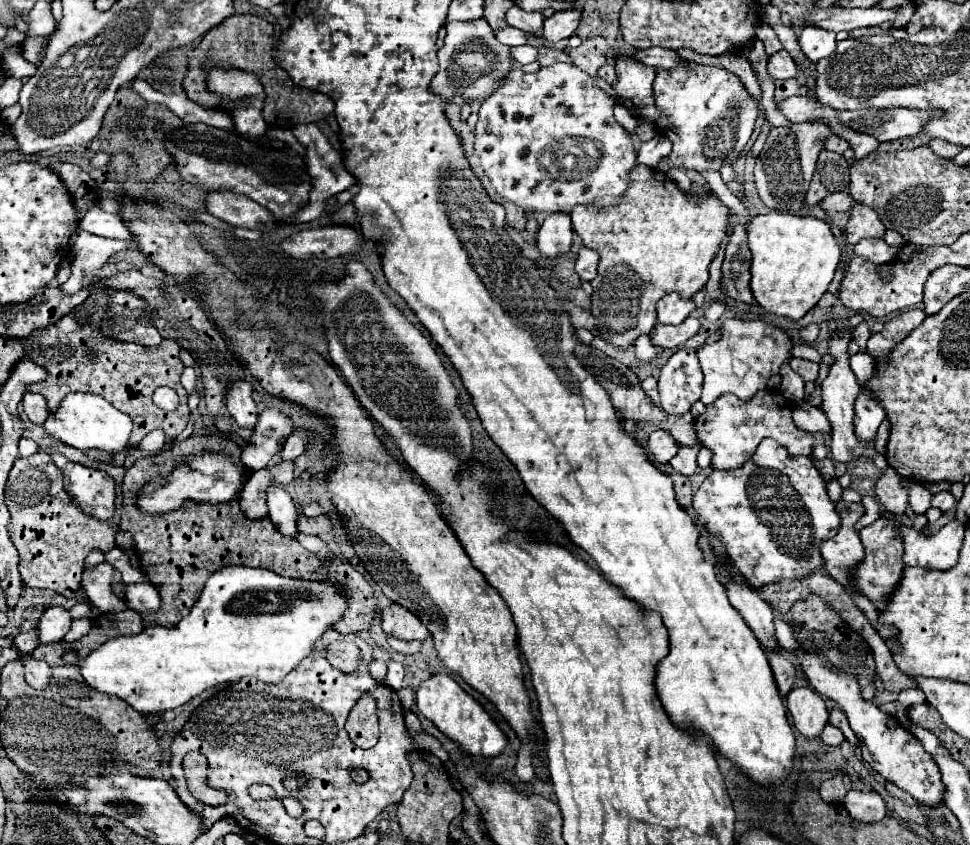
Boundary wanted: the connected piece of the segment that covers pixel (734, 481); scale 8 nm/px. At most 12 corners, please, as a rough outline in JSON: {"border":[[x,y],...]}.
{"border":[[765,438],[693,496],[761,590],[823,566],[841,518],[807,456]]}

